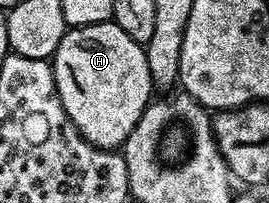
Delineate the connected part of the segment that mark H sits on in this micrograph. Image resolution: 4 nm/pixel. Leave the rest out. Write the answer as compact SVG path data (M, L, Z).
M113 22L70 28L60 38L60 46L52 57L52 67L60 102L84 139L98 148L121 149L132 134L136 122L140 122L144 110L150 105L150 91L156 88L148 70L145 47L128 38L128 34L124 34L124 30L120 30L120 26Z

